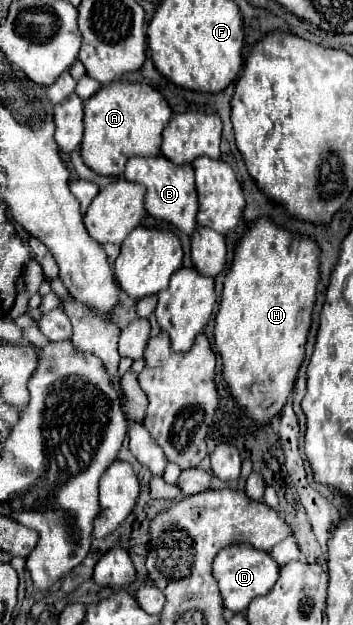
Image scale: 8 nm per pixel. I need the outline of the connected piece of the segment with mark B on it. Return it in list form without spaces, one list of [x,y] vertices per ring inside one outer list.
[[[132,156],[126,164],[126,172],[122,176],[128,182],[142,184],[146,188],[146,212],[152,218],[174,224],[180,232],[192,234],[196,230],[196,212],[198,212],[198,194],[194,186],[194,170],[192,166],[178,166],[164,156],[148,158],[148,156]]]

